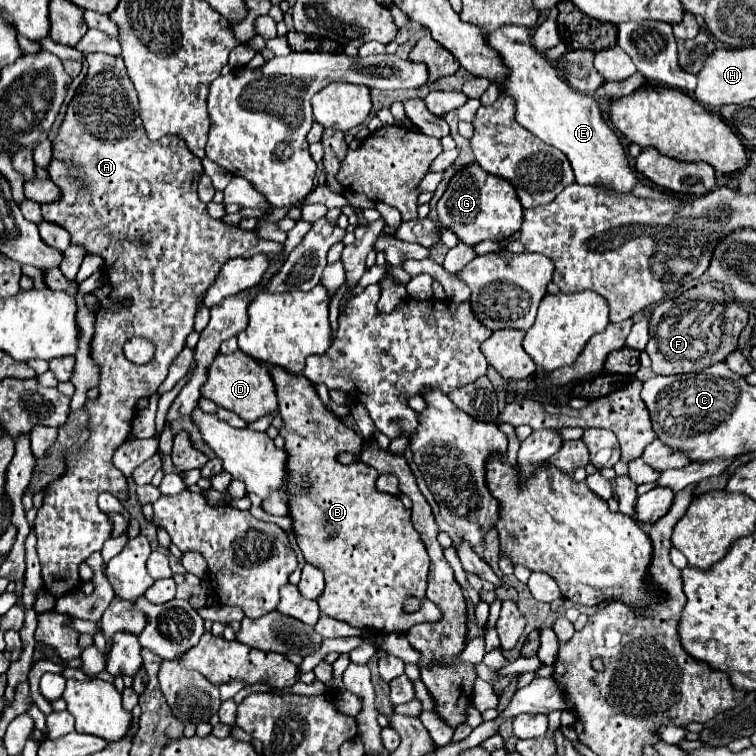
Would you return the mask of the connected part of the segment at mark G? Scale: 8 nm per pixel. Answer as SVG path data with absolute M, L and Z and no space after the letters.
M471 164L467 170L453 176L447 192L437 202L439 222L453 230L467 246L477 246L483 240L503 242L521 228L523 208L513 192L513 186L497 176L487 174L479 164Z

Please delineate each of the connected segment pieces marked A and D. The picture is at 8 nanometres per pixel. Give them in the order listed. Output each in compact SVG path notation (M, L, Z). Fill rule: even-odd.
M89 54L85 58L89 62L89 72L67 106L59 134L53 142L53 158L47 168L49 178L61 190L61 198L53 204L41 204L41 212L43 220L57 224L71 234L71 244L81 244L85 254L97 254L103 258L103 270L111 284L109 298L113 302L129 302L129 306L121 306L119 310L101 310L97 314L91 356L101 368L101 394L95 402L87 402L91 436L77 454L67 456L69 472L45 488L47 494L33 524L37 536L37 554L43 568L43 584L55 600L69 594L73 586L81 582L79 564L83 564L93 552L99 552L103 542L111 538L113 524L105 512L99 510L97 496L107 490L123 498L123 490L127 488L125 476L111 464L111 456L115 448L129 436L131 420L135 416L135 402L139 398L149 398L161 386L175 356L185 348L185 338L193 330L195 312L209 284L213 284L221 266L229 258L247 258L253 254L265 254L273 258L283 250L283 244L263 240L255 230L241 230L237 226L225 224L223 220L213 220L207 214L207 206L197 196L197 182L203 174L201 160L195 158L187 144L177 136L167 136L157 142L147 138L139 116L139 100L131 80L127 80L121 56ZM149 154L159 154L159 160L145 160L151 158ZM131 336L145 336L155 344L157 354L153 362L139 366L125 358L123 344Z
M241 350L215 356L213 364L207 368L207 380L201 386L201 396L215 402L221 408L239 414L247 422L255 422L257 418L277 410L275 384L271 380L269 370L251 360L249 356L245 356Z

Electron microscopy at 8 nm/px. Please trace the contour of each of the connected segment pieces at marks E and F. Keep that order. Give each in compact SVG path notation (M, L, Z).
M507 24L499 32L485 34L485 40L509 70L499 88L515 100L515 120L543 142L559 148L569 158L579 184L603 184L609 192L629 194L639 180L627 162L617 134L601 118L597 102L589 94L573 90L549 60L533 48L531 30Z
M711 282L699 284L677 298L661 302L651 310L649 344L645 348L653 362L653 372L663 376L699 372L715 362L725 362L725 358L737 350L739 334L747 322L747 308Z

